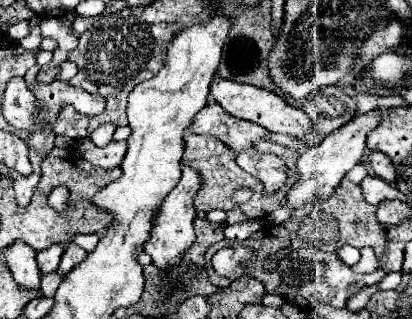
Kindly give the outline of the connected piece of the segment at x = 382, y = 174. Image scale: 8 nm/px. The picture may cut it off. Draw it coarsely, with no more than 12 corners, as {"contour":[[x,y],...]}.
{"contour":[[372,152],[368,162],[384,182],[396,180],[394,164],[386,154]]}

